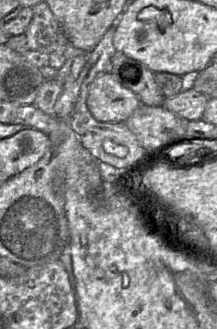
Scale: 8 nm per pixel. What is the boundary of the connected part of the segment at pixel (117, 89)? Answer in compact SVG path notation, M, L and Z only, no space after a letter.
M110 72L98 75L89 86L87 107L99 122L125 122L140 105L137 96Z

